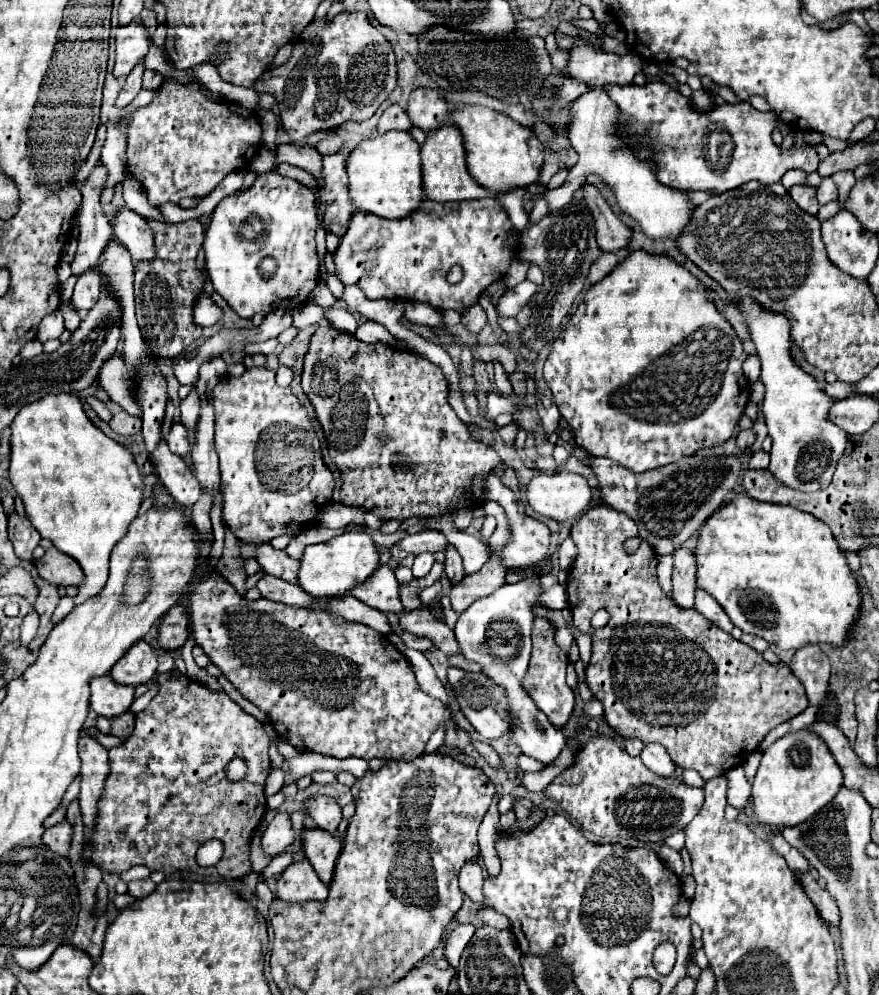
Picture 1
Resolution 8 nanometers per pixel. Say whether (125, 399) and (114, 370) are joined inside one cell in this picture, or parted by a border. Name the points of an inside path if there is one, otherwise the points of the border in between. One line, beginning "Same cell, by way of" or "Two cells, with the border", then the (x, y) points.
Same cell, by way of (116, 385)

